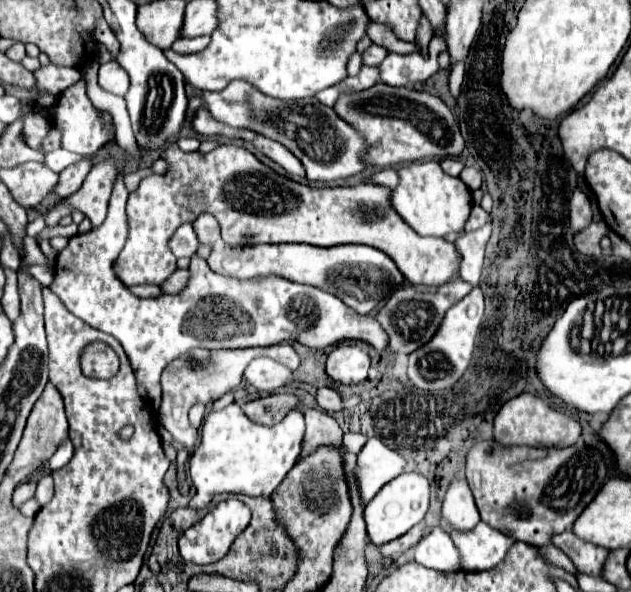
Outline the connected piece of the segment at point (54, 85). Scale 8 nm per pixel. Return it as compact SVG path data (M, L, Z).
M48 63L48 65L40 65L40 69L34 71L34 77L36 77L36 89L38 91L60 95L66 87L76 83L82 75L80 75L80 71L76 71L72 67Z

